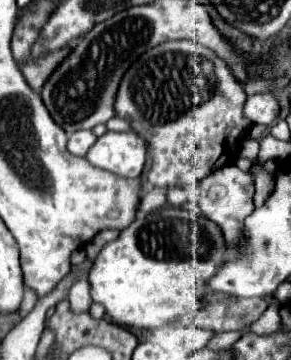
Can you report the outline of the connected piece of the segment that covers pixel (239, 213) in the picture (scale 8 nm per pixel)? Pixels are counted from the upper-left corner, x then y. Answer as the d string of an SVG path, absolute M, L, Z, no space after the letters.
M229 164L229 166L215 170L205 180L201 180L197 186L197 192L199 192L197 206L199 206L201 214L219 226L219 230L223 232L223 238L227 242L233 242L235 238L239 238L239 234L241 234L239 228L243 224L243 218L249 216L253 210L253 178L251 178L251 174L239 170L235 164Z

